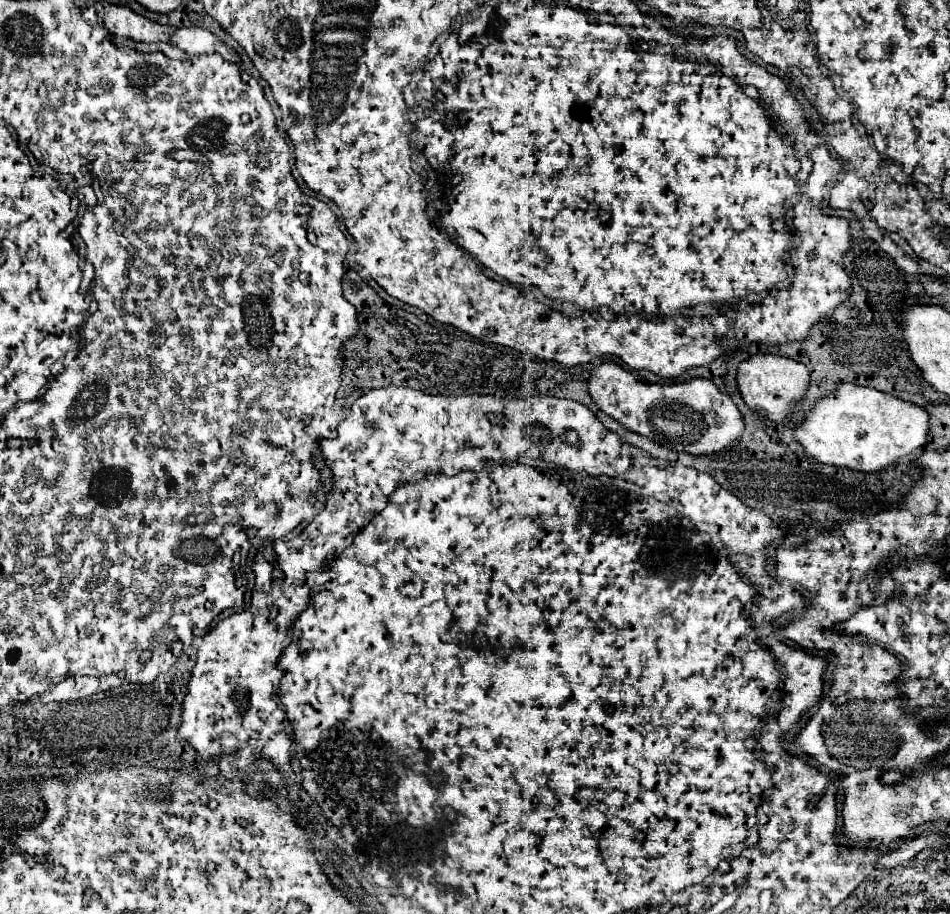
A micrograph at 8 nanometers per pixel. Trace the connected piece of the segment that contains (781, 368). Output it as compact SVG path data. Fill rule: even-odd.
M757 353L737 367L737 387L751 411L781 423L791 413L793 403L805 395L809 387L809 373L805 365L797 363L795 359L771 353Z

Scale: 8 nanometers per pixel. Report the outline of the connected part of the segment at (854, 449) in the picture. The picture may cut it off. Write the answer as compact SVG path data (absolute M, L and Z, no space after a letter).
M841 383L835 391L817 401L805 419L795 425L793 435L819 463L871 473L923 447L929 441L927 431L929 415L919 405L901 401L889 393L879 393L873 387Z

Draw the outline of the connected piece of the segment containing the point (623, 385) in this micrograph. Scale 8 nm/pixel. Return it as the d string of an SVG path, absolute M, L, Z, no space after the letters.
M603 361L589 377L589 393L603 413L623 423L629 431L649 437L677 453L711 455L733 445L743 433L743 417L739 409L731 397L723 395L709 379L695 377L677 385L653 385L639 381L631 371L613 361Z

